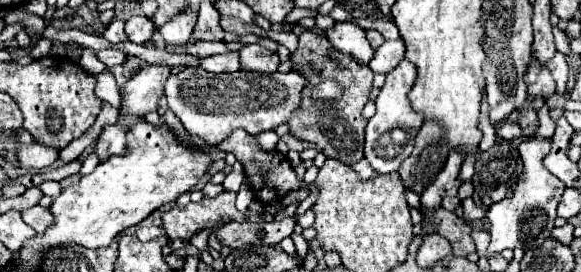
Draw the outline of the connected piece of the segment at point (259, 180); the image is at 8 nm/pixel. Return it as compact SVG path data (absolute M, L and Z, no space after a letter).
M235 129L235 131L233 131L225 141L221 141L217 147L219 147L221 151L225 151L225 153L233 153L233 155L243 163L245 173L247 173L247 177L249 177L249 183L251 183L251 187L253 187L253 191L255 191L255 197L257 197L259 201L263 201L263 203L277 203L277 201L281 201L289 191L297 189L297 185L299 185L297 175L295 175L293 167L289 165L289 161L287 161L281 153L277 153L277 151L261 151L261 149L257 147L255 139L253 139L249 133L245 133L243 129Z

